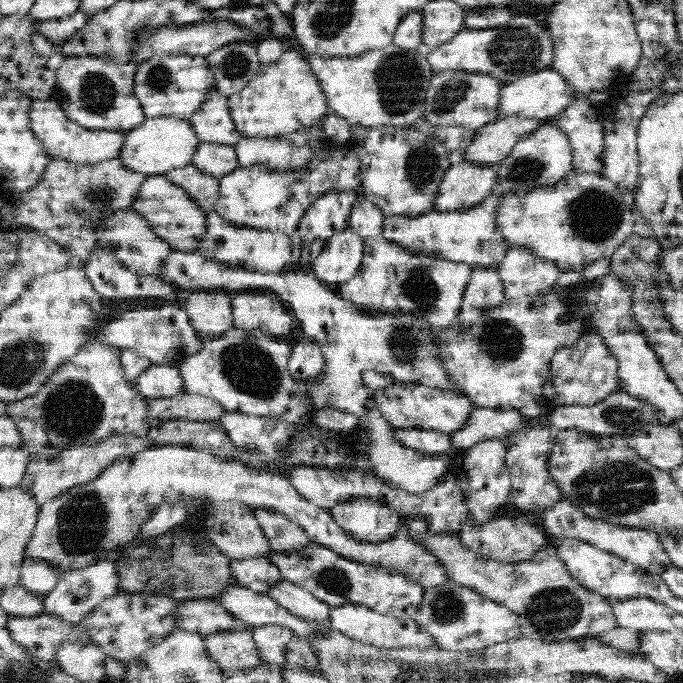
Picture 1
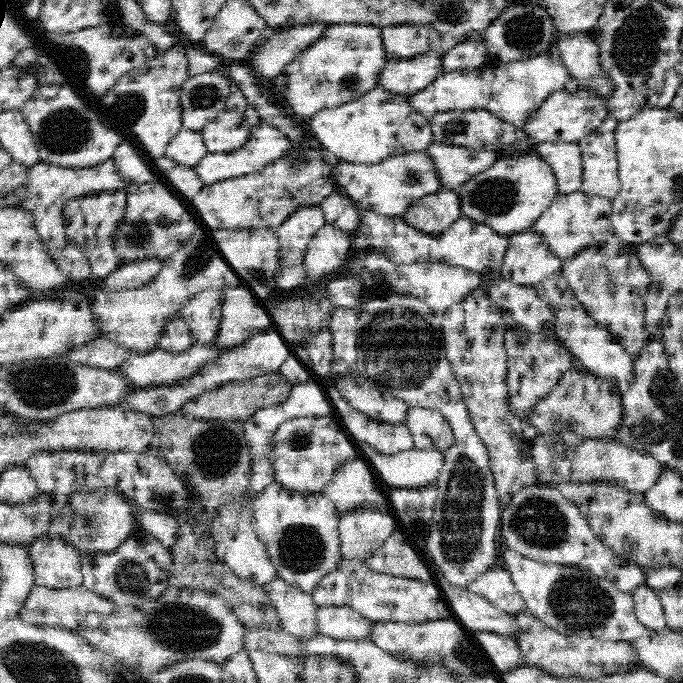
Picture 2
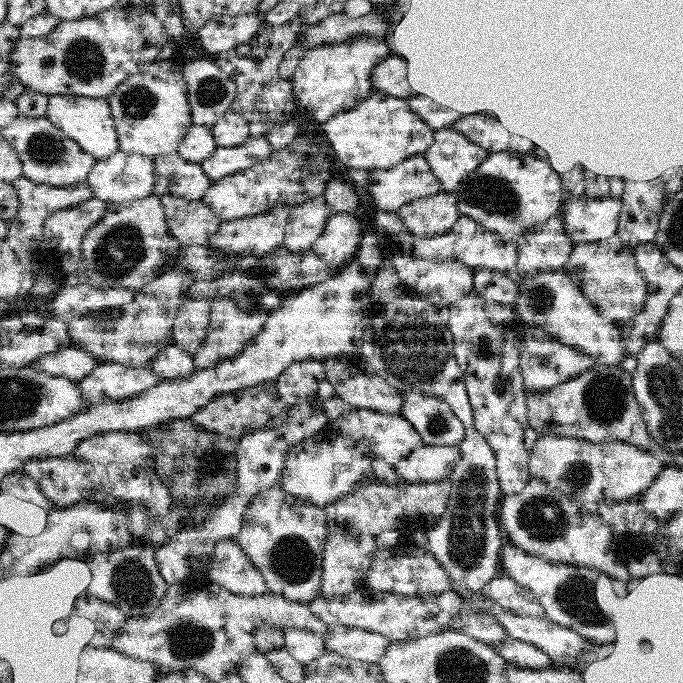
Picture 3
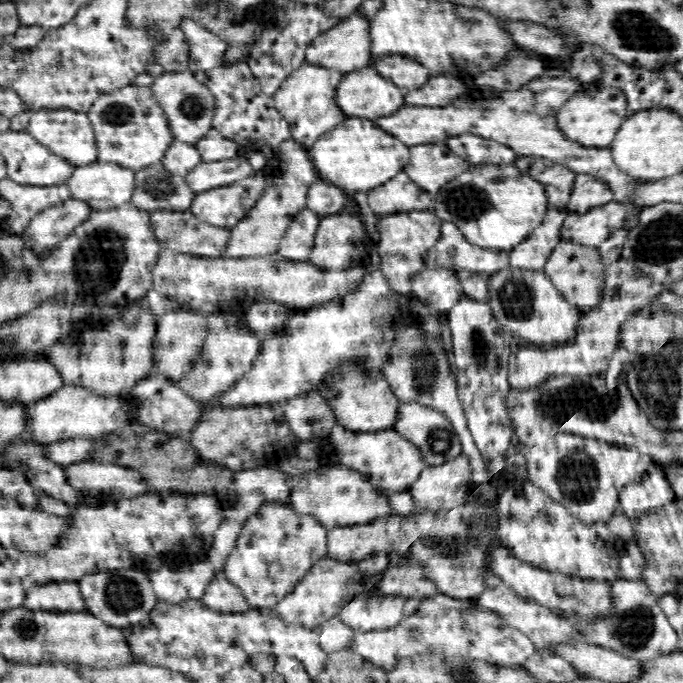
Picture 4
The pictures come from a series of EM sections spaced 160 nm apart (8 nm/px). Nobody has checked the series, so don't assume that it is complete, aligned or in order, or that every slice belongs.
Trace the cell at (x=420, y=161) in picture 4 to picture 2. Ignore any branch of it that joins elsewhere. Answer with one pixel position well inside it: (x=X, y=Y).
(x=457, y=165)

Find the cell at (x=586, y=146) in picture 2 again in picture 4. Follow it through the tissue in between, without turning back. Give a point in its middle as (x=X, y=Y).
(x=590, y=192)

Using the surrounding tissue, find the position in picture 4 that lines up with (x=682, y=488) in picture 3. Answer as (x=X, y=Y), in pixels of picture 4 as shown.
(x=679, y=480)

